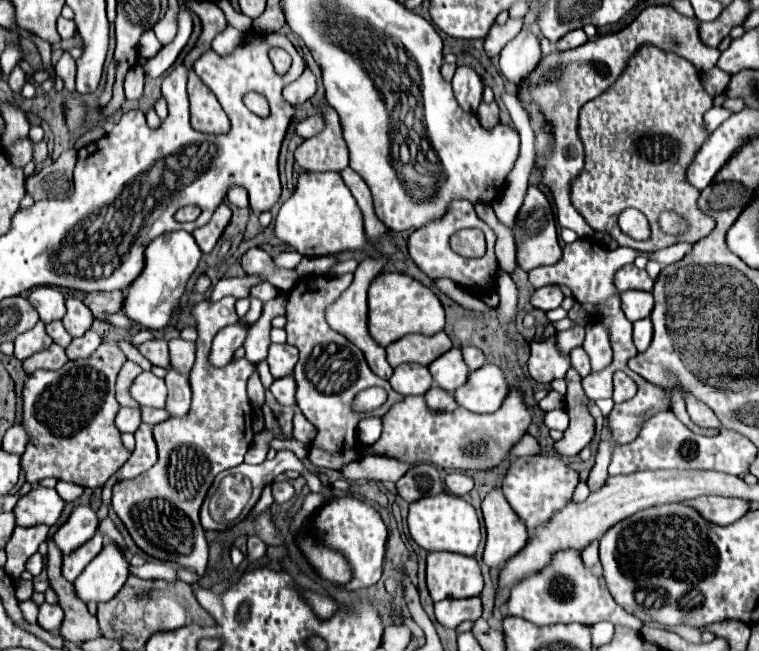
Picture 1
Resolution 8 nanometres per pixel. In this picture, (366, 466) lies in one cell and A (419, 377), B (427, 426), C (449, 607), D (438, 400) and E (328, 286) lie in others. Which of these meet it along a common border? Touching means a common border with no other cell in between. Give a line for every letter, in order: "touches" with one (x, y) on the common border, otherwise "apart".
A: apart
B: touches (390, 456)
C: apart
D: apart
E: touches (353, 461)

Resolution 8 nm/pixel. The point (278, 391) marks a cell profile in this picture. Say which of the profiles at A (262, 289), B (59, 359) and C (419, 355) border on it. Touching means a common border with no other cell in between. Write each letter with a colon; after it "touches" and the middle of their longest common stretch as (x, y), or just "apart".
A: apart
B: apart
C: apart

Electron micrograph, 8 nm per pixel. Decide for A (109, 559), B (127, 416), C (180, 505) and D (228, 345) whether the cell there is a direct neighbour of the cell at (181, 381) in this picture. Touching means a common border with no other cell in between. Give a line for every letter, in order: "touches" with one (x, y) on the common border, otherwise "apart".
A: apart
B: apart
C: touches (190, 402)
D: apart

